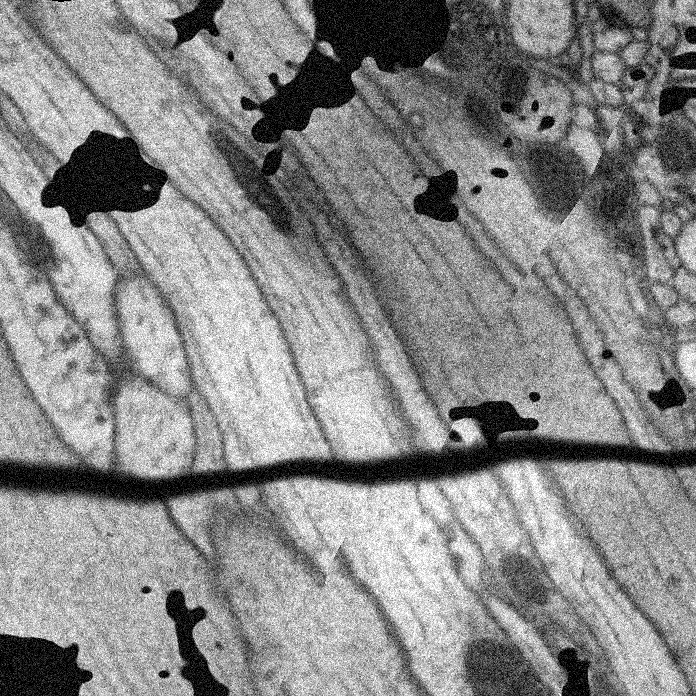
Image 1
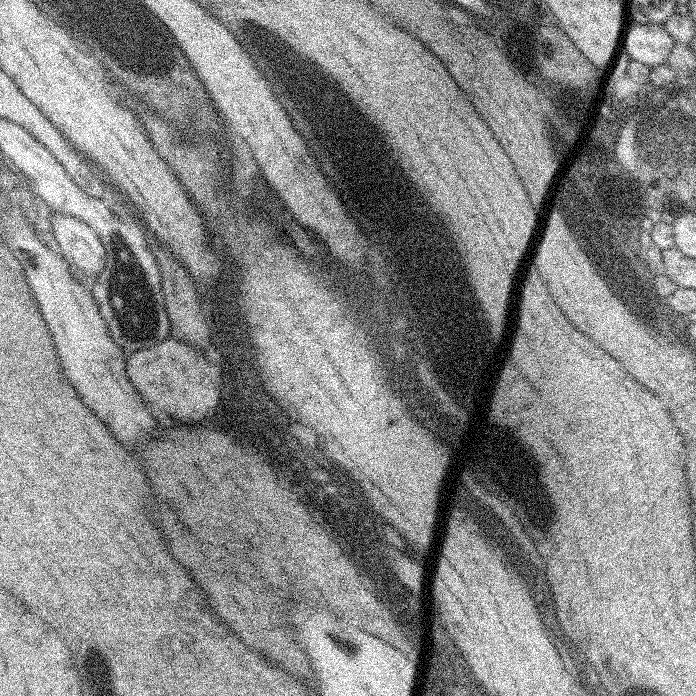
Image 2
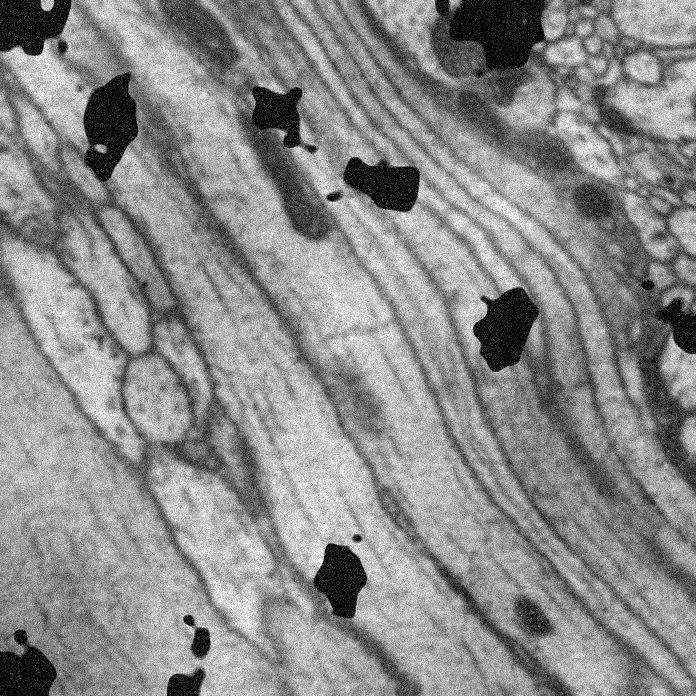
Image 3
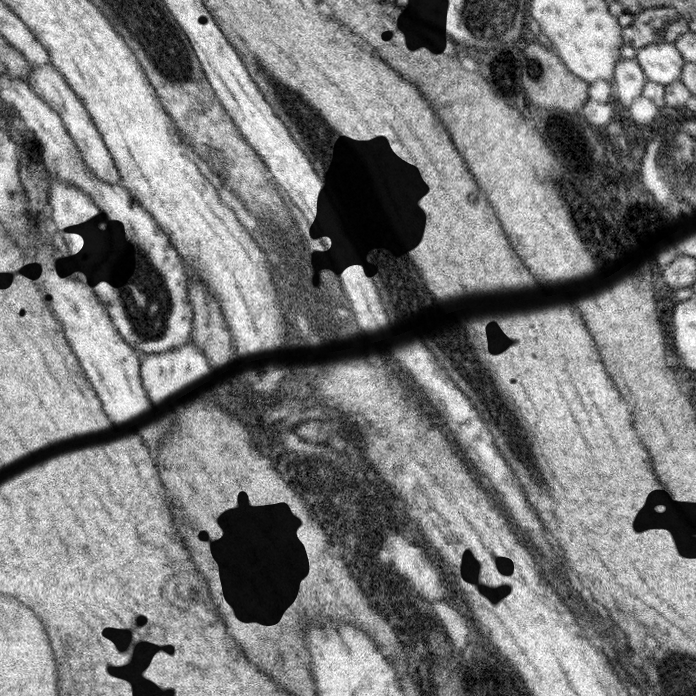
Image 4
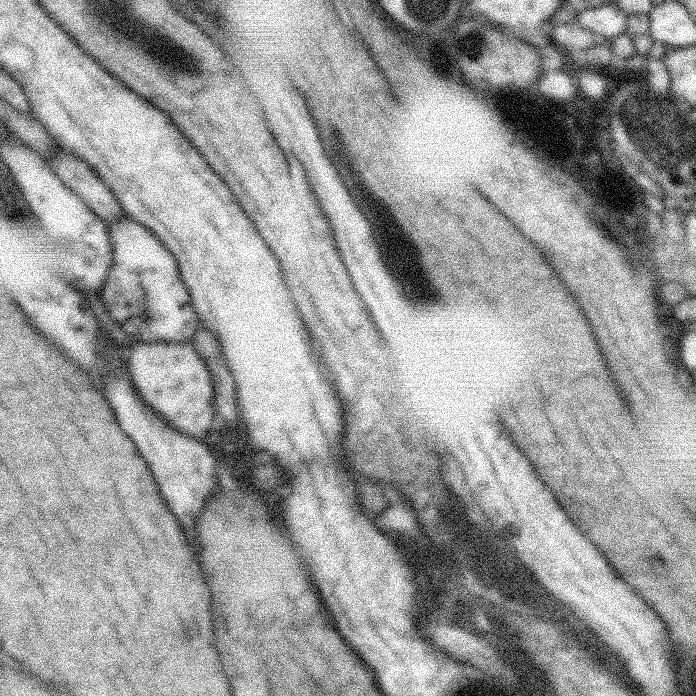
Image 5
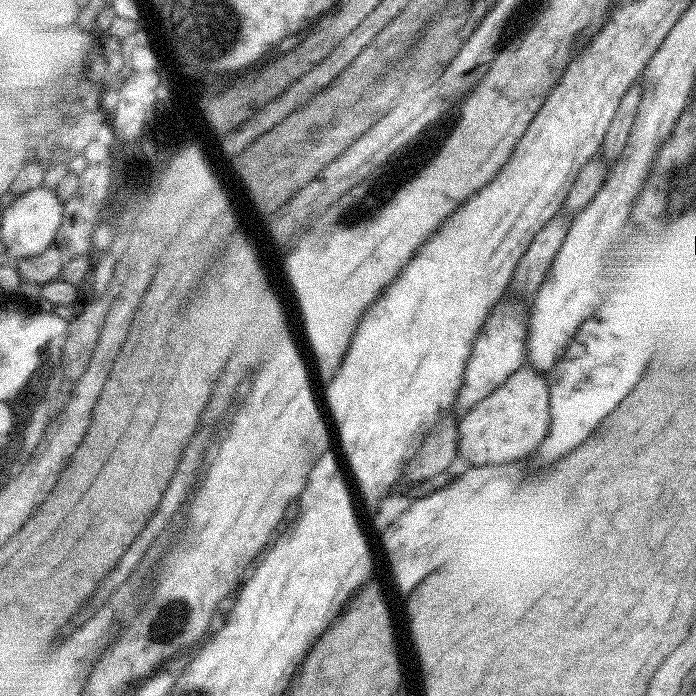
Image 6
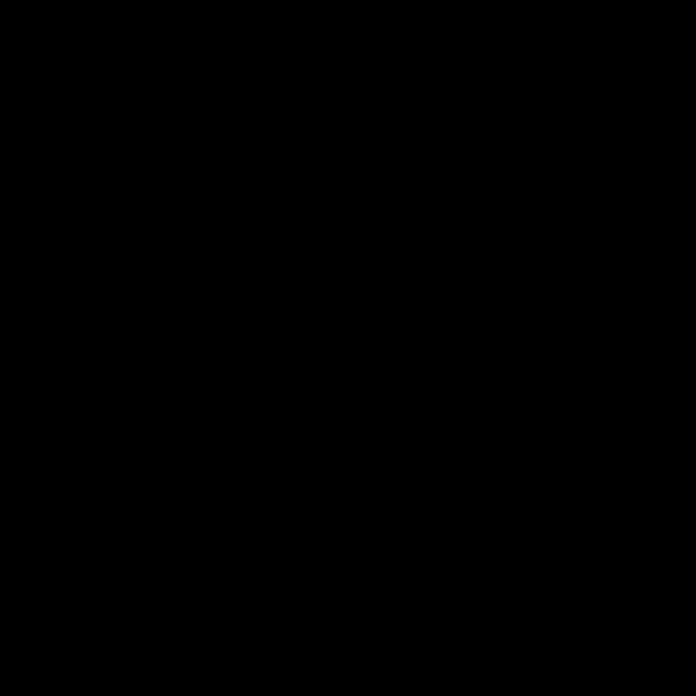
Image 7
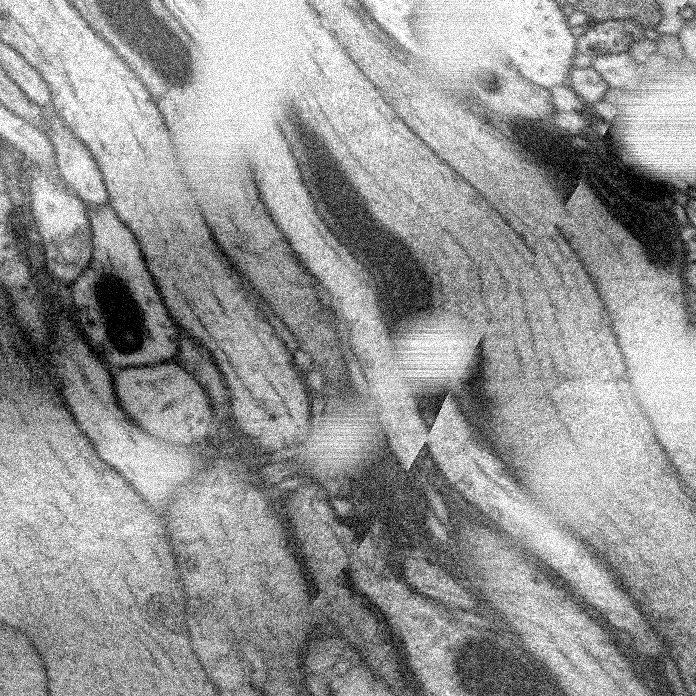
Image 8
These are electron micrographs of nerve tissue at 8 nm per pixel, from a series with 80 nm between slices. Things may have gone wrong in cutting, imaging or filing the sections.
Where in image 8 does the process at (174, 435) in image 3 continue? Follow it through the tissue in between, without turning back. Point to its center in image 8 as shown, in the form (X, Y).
(170, 402)

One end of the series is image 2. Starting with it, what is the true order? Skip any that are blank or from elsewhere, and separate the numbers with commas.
2, 4, 8, 5, 1, 6, 3

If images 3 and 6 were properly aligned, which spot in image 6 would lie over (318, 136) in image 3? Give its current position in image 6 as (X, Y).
(355, 146)

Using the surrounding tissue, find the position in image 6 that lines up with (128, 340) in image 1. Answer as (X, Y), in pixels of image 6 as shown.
(533, 335)

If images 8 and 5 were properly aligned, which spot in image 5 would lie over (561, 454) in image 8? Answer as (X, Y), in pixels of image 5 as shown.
(565, 450)

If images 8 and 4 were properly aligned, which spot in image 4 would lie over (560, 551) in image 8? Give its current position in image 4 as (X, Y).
(540, 543)

